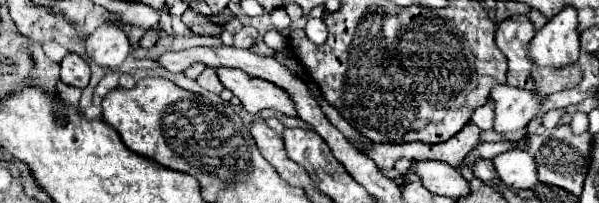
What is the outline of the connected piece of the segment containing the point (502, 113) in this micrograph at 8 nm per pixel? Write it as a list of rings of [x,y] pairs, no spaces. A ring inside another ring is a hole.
[[[494,86],[492,100],[496,104],[494,130],[512,132],[526,128],[534,118],[542,114],[542,104],[546,102],[546,96],[512,86]]]

